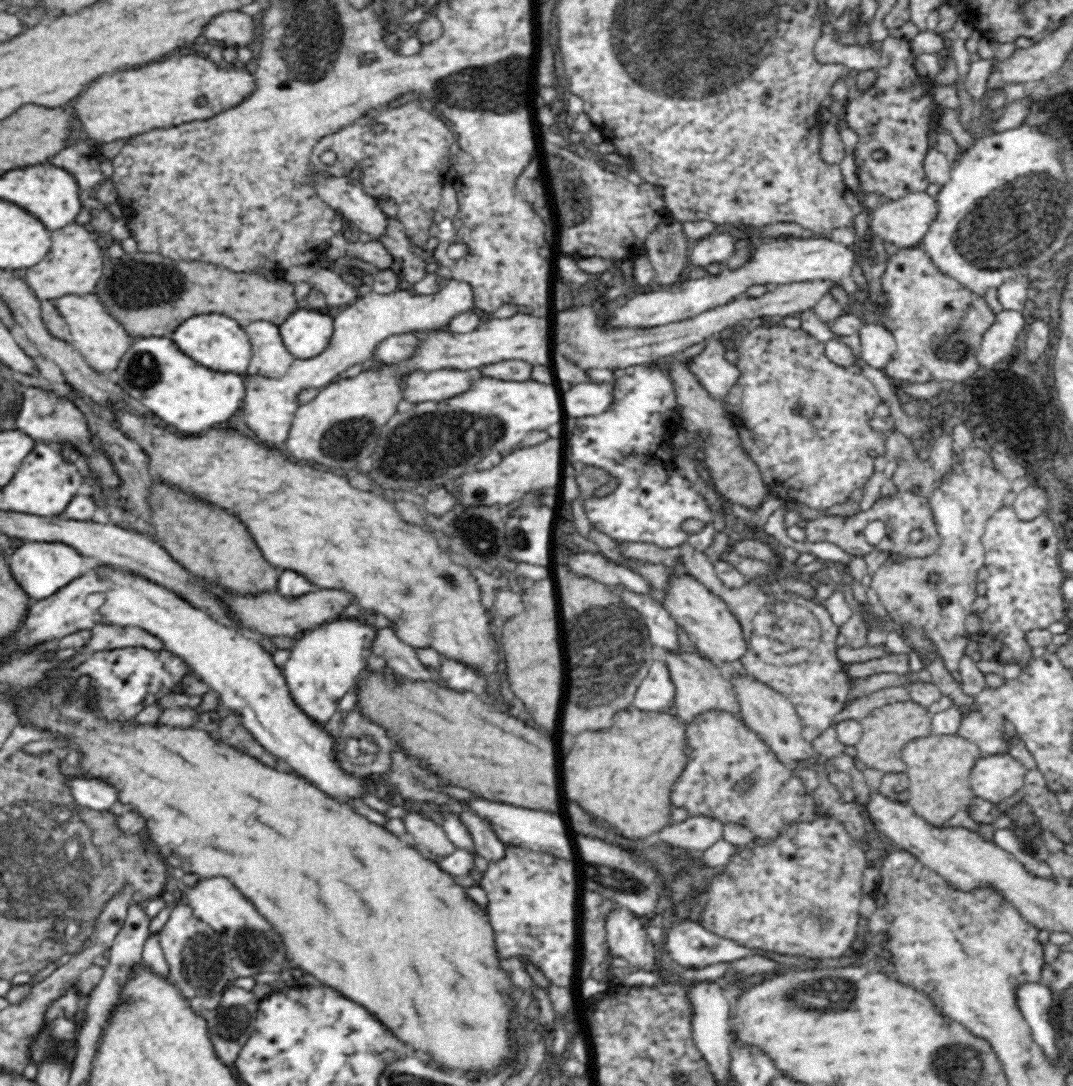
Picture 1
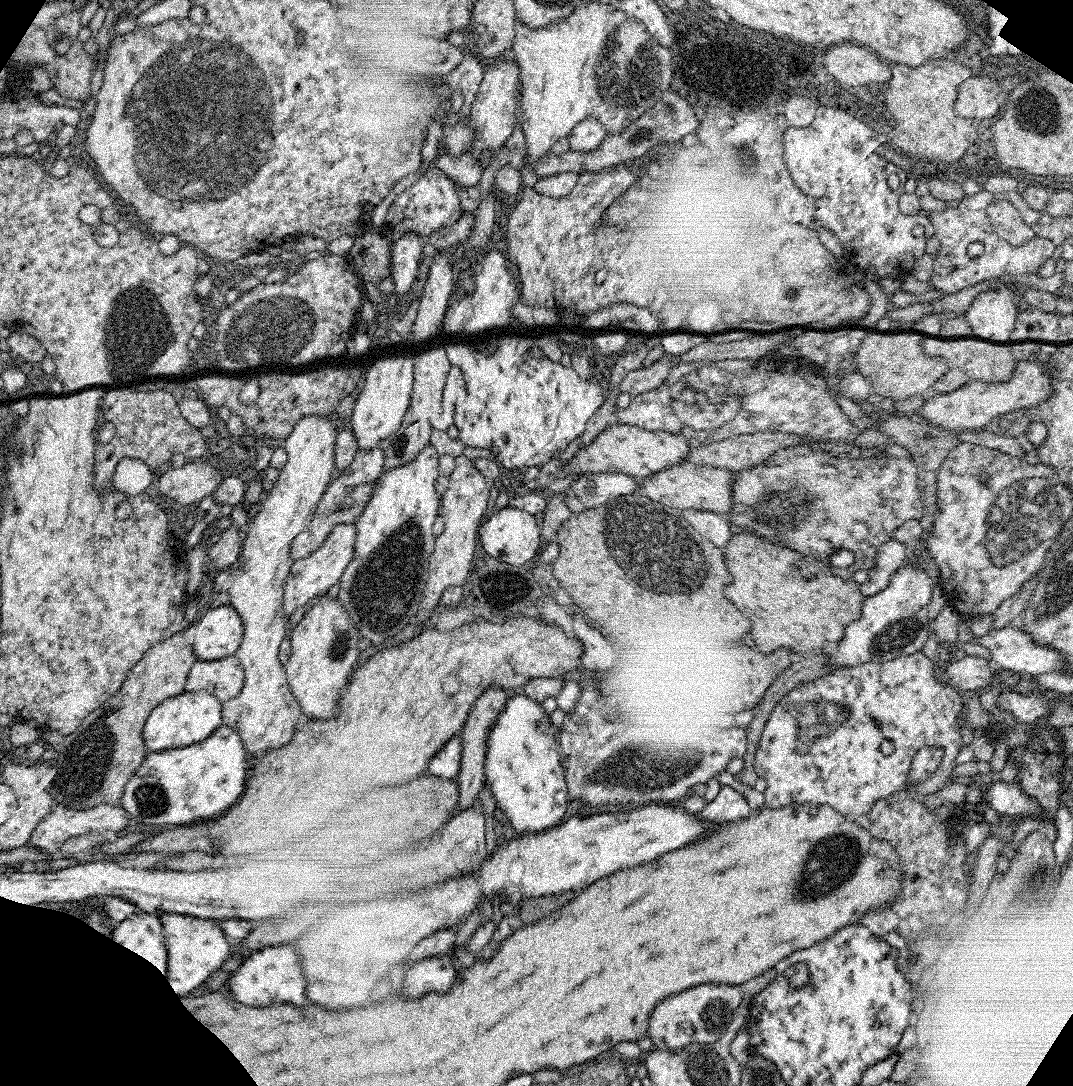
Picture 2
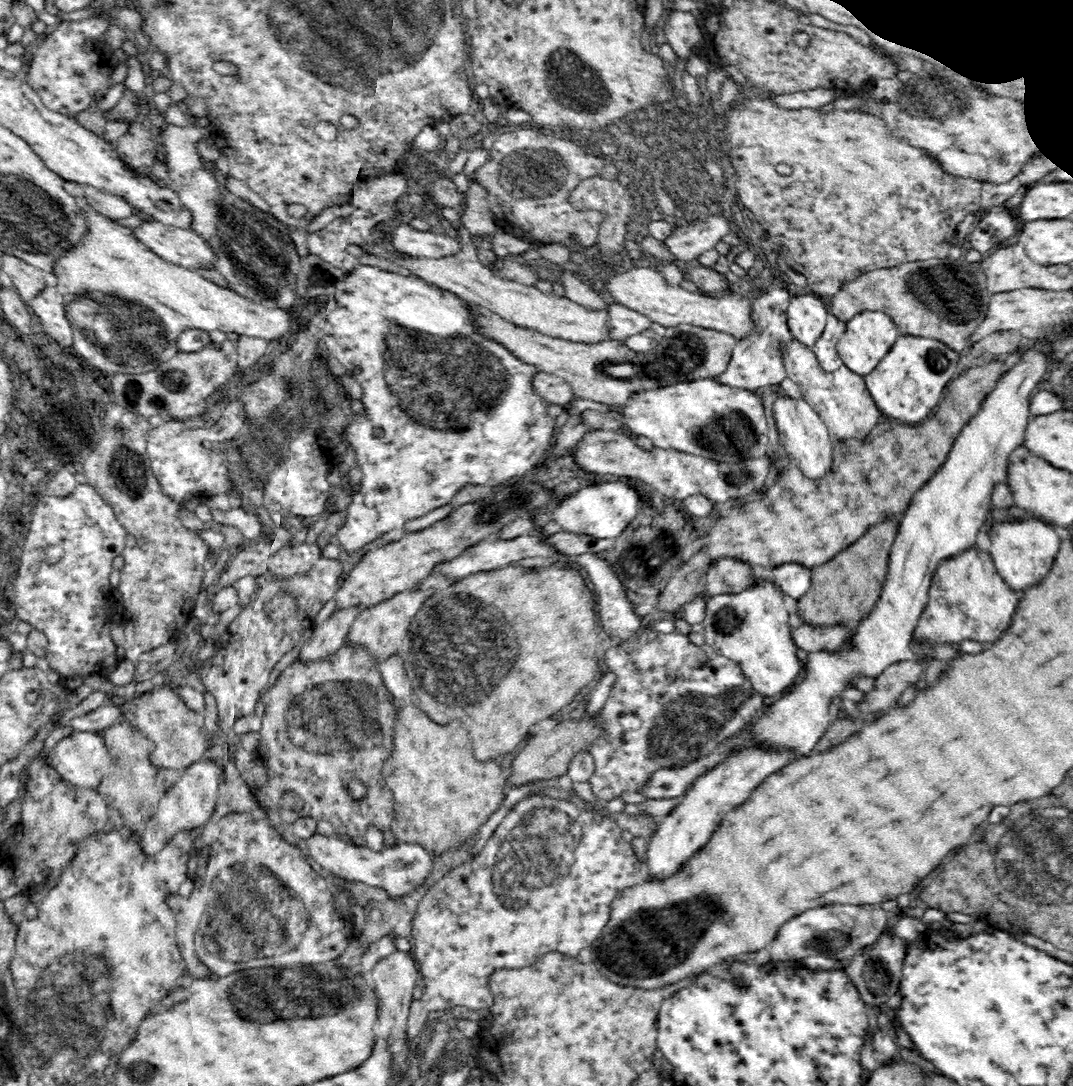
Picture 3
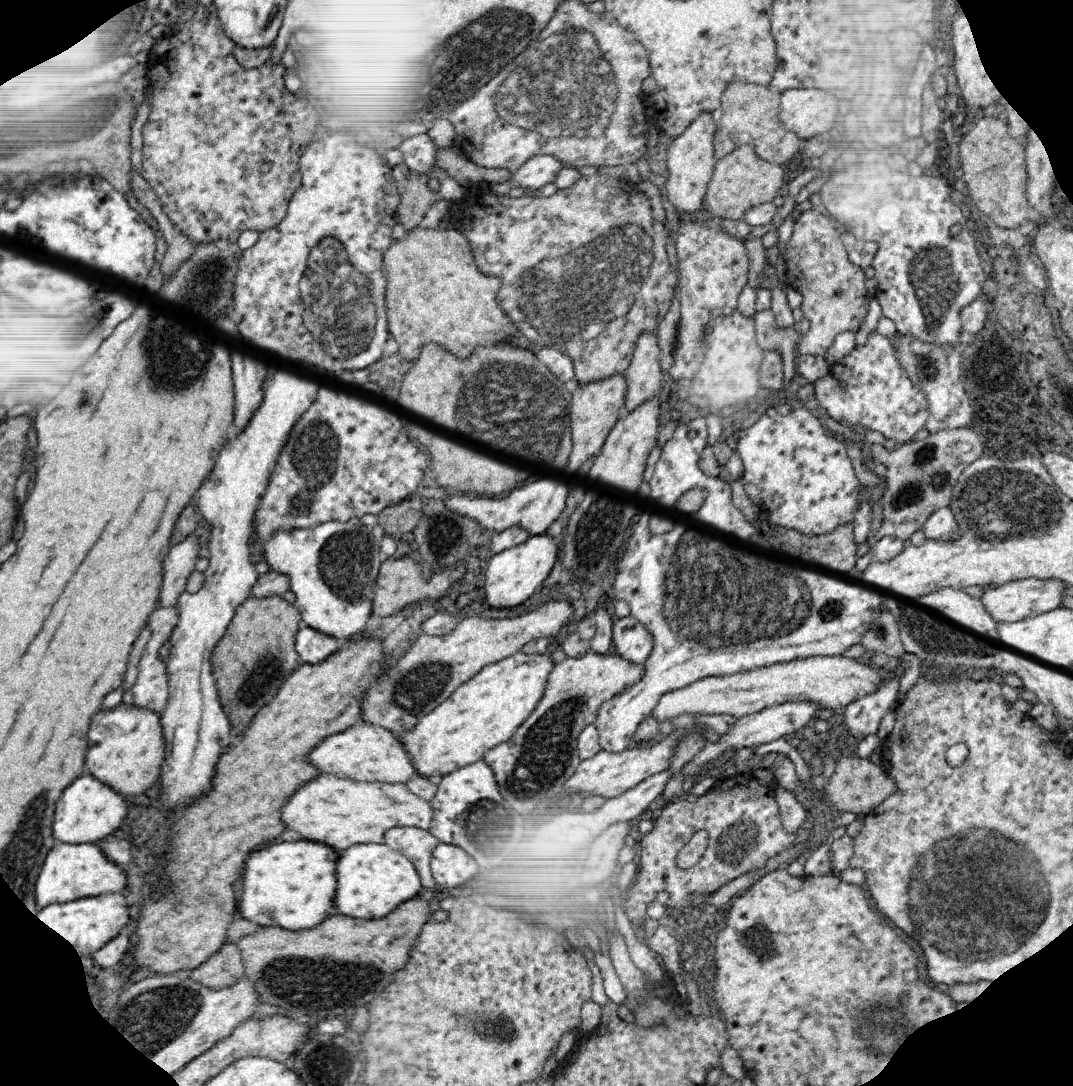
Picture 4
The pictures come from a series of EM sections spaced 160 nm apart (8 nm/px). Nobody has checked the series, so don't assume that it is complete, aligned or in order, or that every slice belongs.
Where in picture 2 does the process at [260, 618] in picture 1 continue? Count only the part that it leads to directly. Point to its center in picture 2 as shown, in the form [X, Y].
[470, 779]

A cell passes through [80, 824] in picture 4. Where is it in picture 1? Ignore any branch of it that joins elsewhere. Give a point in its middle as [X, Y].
[41, 569]

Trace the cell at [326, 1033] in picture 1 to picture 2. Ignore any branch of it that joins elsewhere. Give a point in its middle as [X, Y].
[853, 1012]

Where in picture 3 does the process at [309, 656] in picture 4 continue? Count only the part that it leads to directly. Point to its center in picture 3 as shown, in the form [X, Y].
[796, 582]

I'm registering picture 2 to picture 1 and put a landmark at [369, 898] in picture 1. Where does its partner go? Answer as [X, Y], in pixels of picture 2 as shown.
[734, 882]

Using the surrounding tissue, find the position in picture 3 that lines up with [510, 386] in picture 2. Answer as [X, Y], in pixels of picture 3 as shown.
[441, 435]

